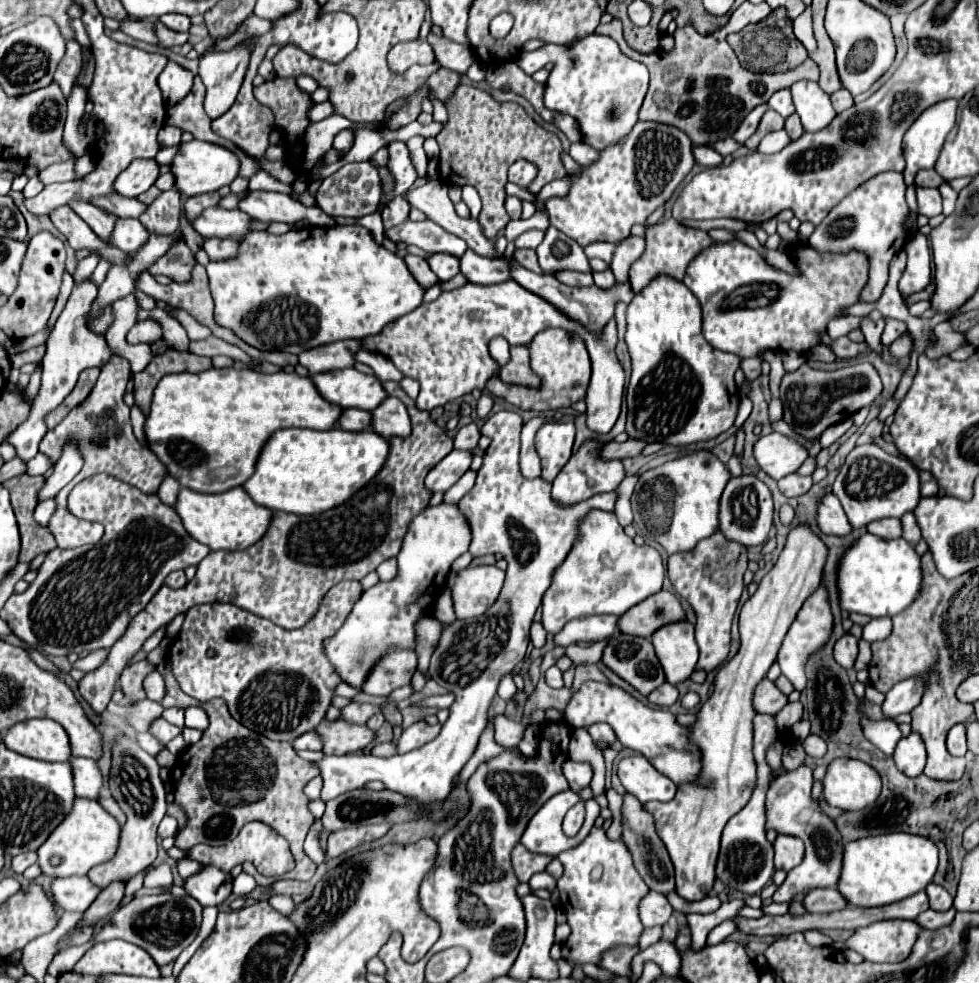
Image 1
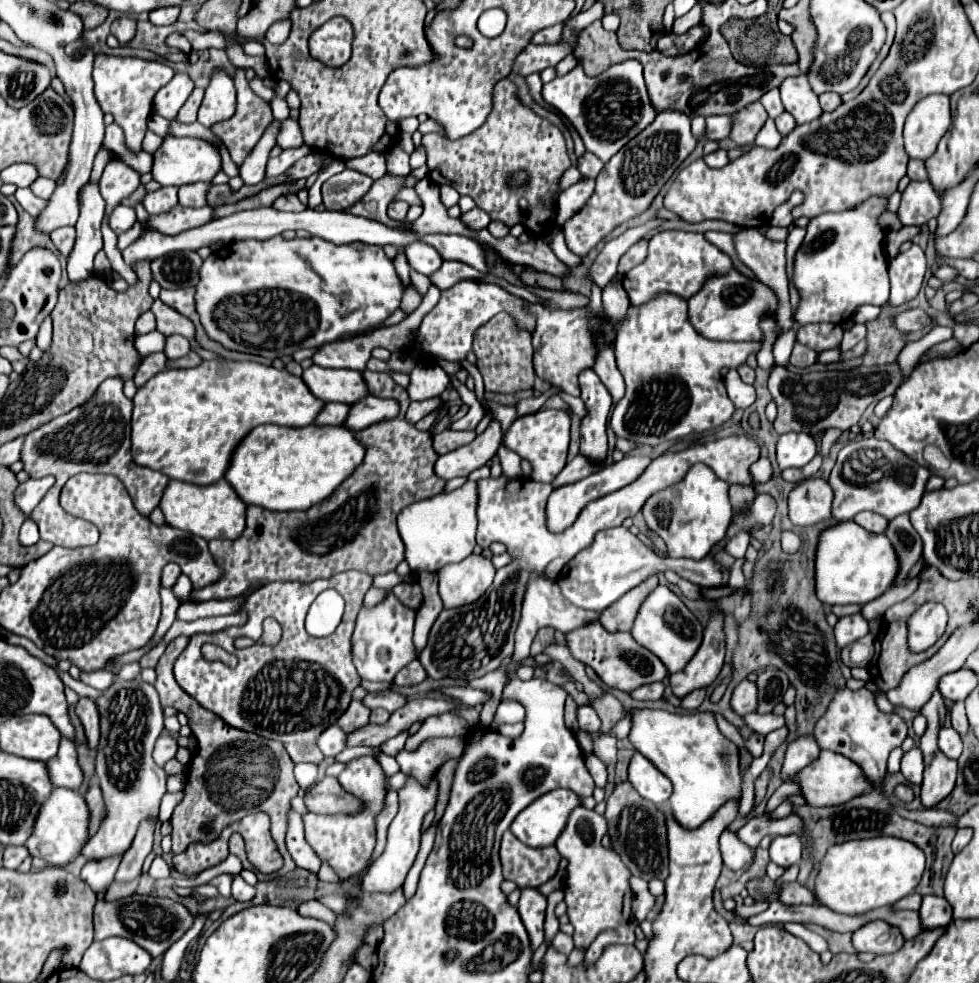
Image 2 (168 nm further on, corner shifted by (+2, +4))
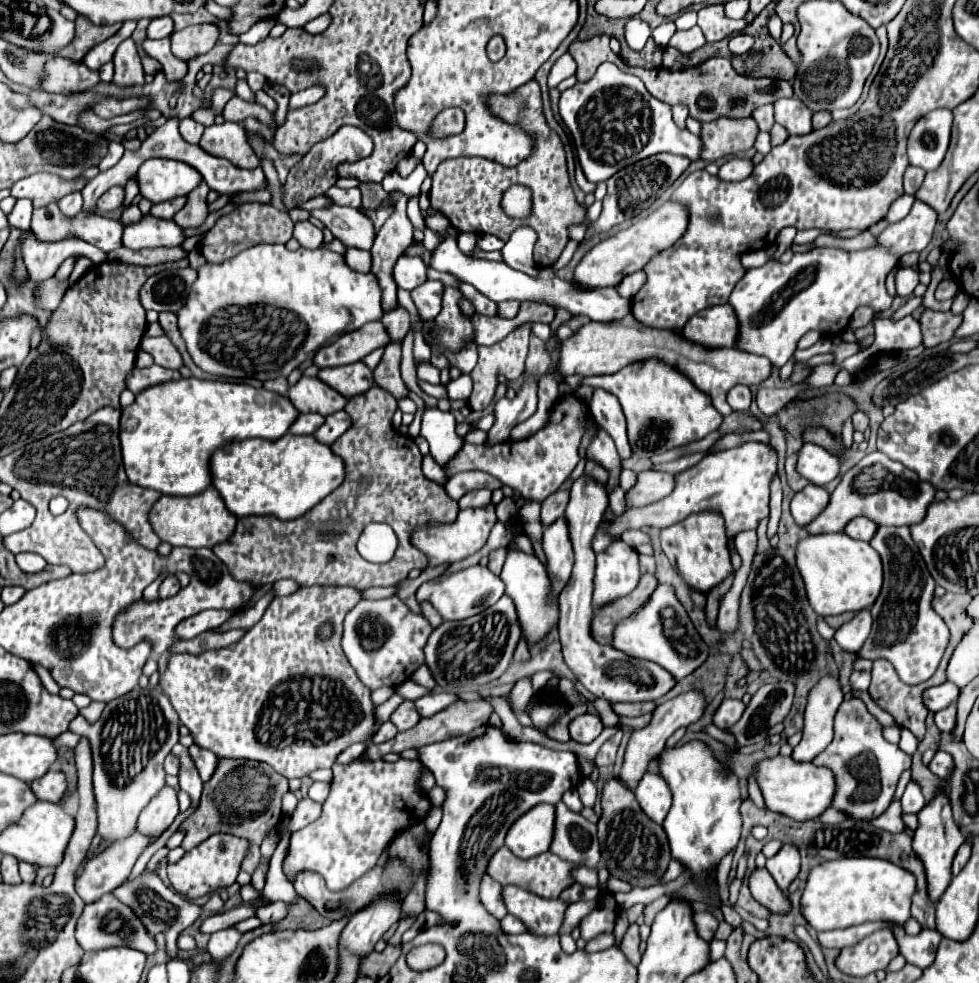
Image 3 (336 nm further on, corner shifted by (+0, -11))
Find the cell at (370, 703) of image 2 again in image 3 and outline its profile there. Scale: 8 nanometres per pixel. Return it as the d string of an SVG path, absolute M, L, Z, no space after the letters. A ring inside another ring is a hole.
M403 701L397 711L391 715L391 723L395 723L395 727L399 731L405 731L405 729L411 729L413 725L417 725L421 719L421 715L417 713L415 709L415 703L413 701Z

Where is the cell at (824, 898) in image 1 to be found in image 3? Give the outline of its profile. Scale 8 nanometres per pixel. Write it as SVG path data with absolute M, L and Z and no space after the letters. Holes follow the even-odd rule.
M757 867L751 871L749 891L767 909L771 909L775 913L787 913L789 911L789 901L787 901L785 893L781 889L777 889L773 877L769 875L769 871L765 867L763 869Z

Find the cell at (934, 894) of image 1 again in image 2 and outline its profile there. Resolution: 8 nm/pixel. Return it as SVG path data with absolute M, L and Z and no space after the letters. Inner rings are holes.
M923 896L923 904L921 904L921 922L923 928L937 928L937 926L945 926L951 922L951 904L947 904L947 900L943 900L943 896Z

